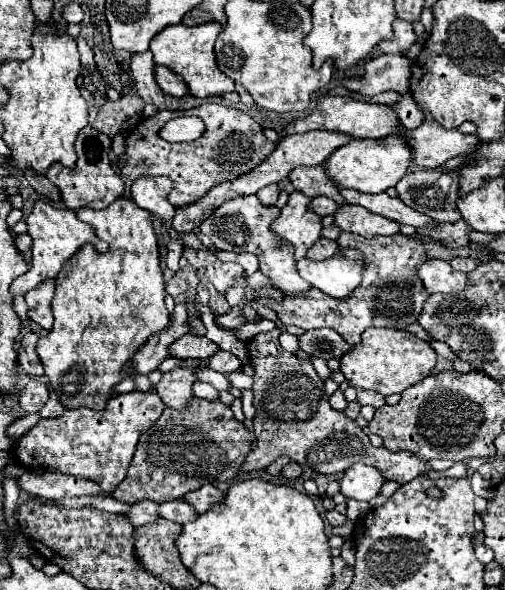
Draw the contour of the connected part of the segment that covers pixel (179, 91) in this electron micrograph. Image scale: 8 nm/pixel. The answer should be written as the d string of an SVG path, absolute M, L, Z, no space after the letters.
M156 66L156 82L168 96L182 98L188 94L188 86L182 82L182 78L176 72L168 70L166 66Z

